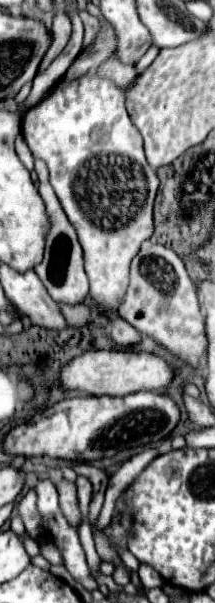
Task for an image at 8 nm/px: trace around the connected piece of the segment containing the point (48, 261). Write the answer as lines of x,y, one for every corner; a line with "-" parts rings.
35,160
35,172
39,178
39,194
45,202
47,208
47,216
49,216
49,232
45,236
45,252
43,252
43,260
41,264
35,266
35,272
39,276
39,280
43,282
43,286
47,288
49,296
55,302
65,302
65,304
81,304
85,294
89,292
89,282
83,270
83,250
81,244
77,240
75,228
71,226
69,218
65,216
51,184
49,184
49,174
47,174
47,166
41,160

